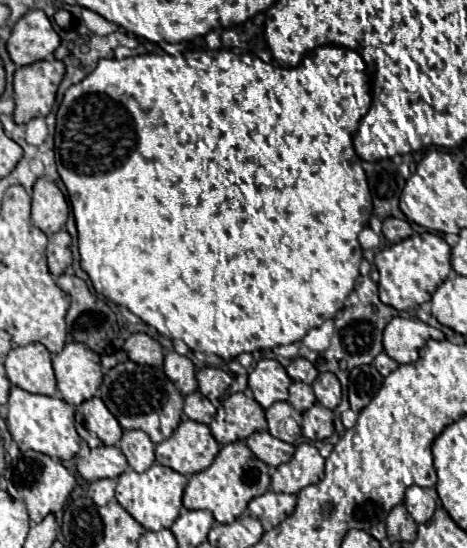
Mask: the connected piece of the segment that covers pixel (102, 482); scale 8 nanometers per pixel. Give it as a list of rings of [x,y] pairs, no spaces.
[[[98,479],[90,483],[88,497],[96,505],[106,505],[110,499],[114,499],[114,489],[116,489],[116,479]]]

